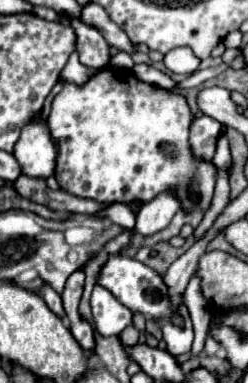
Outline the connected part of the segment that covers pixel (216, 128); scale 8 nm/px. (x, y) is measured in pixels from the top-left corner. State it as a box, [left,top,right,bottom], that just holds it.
[189,118,225,160]

